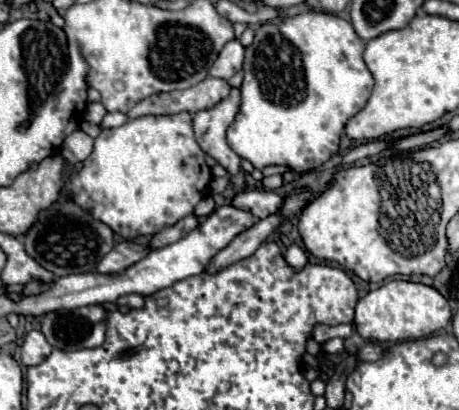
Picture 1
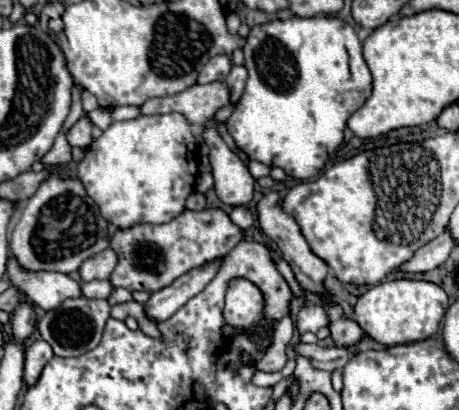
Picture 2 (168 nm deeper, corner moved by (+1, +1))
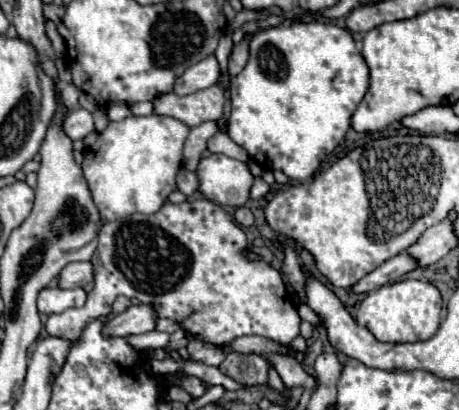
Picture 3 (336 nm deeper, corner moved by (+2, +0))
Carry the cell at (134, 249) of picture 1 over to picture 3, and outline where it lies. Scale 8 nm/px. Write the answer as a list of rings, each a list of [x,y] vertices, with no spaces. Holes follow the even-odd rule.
[[[70,263],[66,265],[60,275],[58,275],[58,287],[60,289],[74,289],[74,287],[84,287],[94,279],[92,273],[92,263]]]

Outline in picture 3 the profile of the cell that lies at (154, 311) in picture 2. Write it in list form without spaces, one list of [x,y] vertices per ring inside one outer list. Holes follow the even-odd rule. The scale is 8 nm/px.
[[[132,305],[128,311],[114,315],[112,321],[104,325],[104,337],[126,337],[140,335],[154,329],[156,313],[150,305]]]

